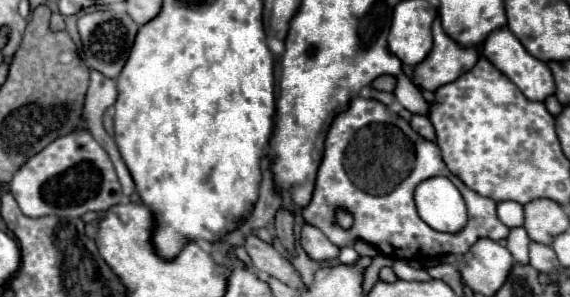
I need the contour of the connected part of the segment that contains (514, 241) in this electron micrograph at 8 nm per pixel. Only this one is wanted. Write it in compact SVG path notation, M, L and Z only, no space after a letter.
M524 227L510 229L508 251L512 253L512 257L518 263L528 263L528 245L530 245L530 237L528 237L528 233L526 233Z

